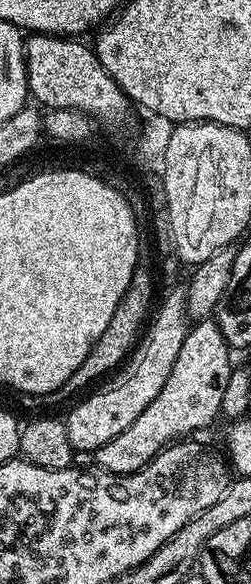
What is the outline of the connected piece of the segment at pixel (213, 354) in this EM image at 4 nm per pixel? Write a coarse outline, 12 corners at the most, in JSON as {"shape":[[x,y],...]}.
{"shape":[[196,321],[161,395],[94,455],[135,473],[220,416],[233,356]]}

